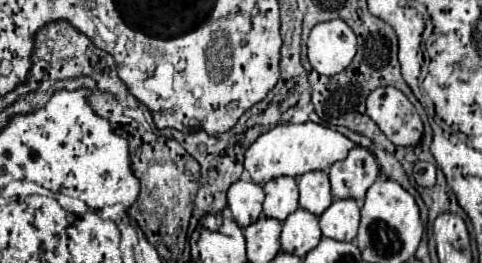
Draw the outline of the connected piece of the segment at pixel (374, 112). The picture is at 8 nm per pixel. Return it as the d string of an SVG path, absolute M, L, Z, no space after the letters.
M384 86L372 90L366 100L366 112L396 146L412 146L422 138L422 120L398 88Z

